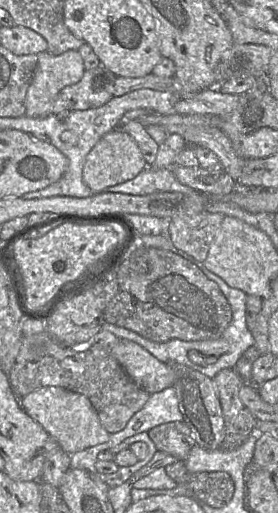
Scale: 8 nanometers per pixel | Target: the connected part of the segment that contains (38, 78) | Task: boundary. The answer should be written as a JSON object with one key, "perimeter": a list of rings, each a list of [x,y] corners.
{"perimeter":[[[78,50],[60,55],[47,51],[37,54],[38,63],[27,90],[25,116],[38,118],[51,115],[51,103],[65,87],[76,84],[85,72]]]}

